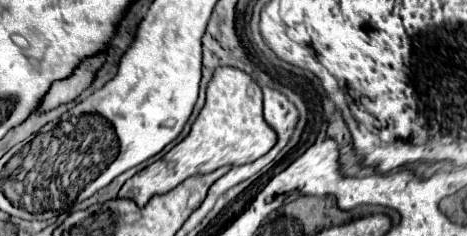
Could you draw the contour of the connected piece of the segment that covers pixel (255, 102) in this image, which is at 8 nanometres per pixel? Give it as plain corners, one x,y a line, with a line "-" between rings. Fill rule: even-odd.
219,66
207,86
205,108
193,122
189,136
173,146
161,160
149,164
133,178
129,178
119,190
119,196
131,198
139,206
145,206
151,196
173,190
189,176
207,174
225,164
239,166
253,162
267,154
275,144
277,132
263,118
263,92
257,80
239,68

